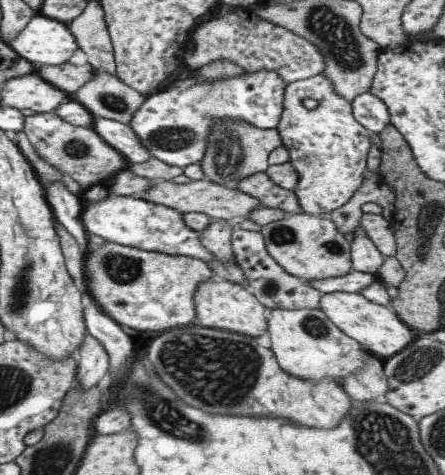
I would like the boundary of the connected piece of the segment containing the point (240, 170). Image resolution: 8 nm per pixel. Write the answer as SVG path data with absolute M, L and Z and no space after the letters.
M215 120L200 166L212 182L236 188L239 180L257 172L265 172L269 167L268 155L281 145L279 132L274 128L262 130L245 120Z

